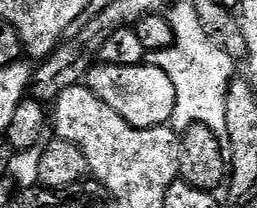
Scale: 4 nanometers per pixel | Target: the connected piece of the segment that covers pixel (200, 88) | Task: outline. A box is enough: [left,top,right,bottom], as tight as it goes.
[151,24,234,132]

